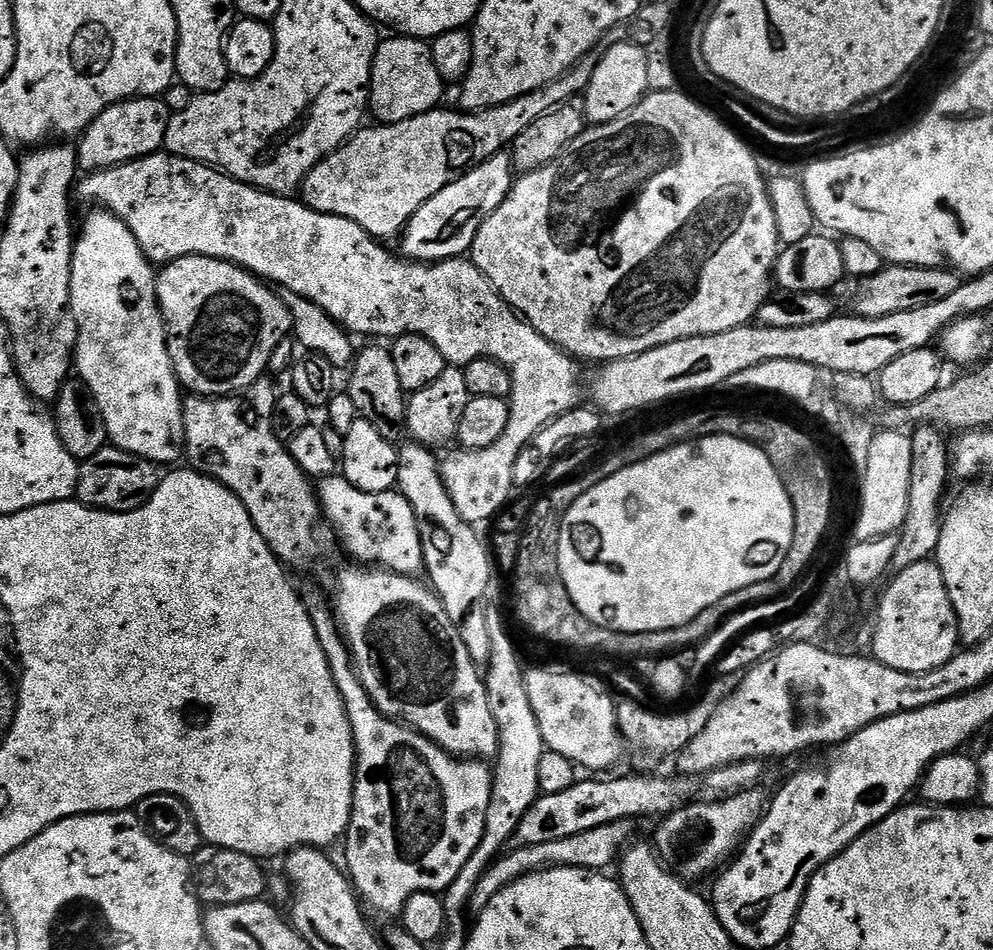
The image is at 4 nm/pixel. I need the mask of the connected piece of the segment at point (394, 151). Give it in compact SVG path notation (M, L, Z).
M589 54L575 64L565 76L558 77L546 87L534 90L522 98L514 98L502 106L483 108L480 112L440 112L433 110L410 118L406 122L397 124L380 124L376 128L364 126L356 135L341 144L335 152L329 154L325 160L318 162L314 170L304 180L302 185L303 203L313 208L315 212L337 215L362 226L372 236L385 238L384 236L399 237L408 227L408 220L419 208L438 190L446 190L446 186L460 180L470 169L482 163L486 158L505 151L530 126L537 118L542 118L550 110L554 110L559 104L566 104L583 97L584 92L590 86L590 78L596 69L597 57Z

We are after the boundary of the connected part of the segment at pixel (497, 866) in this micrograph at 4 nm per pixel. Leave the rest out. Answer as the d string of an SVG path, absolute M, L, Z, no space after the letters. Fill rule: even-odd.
M619 820L610 822L606 826L594 826L594 830L582 830L582 834L574 834L574 838L562 838L558 842L538 842L538 846L512 848L507 854L492 861L488 873L474 888L470 905L471 911L478 914L482 910L486 910L490 898L494 898L494 894L498 894L498 890L506 890L506 886L510 886L510 882L531 872L538 872L541 868L585 868L591 872L608 870L611 864L613 867L617 863L618 857L625 851L629 841L633 839L633 837L631 838L632 827L634 827L633 821Z

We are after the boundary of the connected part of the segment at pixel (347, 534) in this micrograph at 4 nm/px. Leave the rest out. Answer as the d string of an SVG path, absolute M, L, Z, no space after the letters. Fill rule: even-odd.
M333 474L319 481L318 499L323 519L336 531L340 544L353 556L360 566L375 566L385 572L397 572L400 576L419 577L424 572L422 534L418 534L418 518L414 518L414 506L398 490L390 492L367 492L358 490L343 474Z

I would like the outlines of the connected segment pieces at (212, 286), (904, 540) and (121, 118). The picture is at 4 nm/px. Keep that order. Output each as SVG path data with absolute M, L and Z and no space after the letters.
M209 256L178 258L159 269L156 300L160 304L160 315L164 317L168 353L176 379L189 393L209 398L231 396L243 392L268 372L268 363L275 347L288 338L292 330L288 307L271 290L267 283L261 282L248 269Z
M935 426L918 428L911 433L910 494L904 525L896 536L896 549L891 567L893 573L931 561L936 555L942 523L940 503L944 500L944 491L948 488L948 480L950 481L950 444L944 441L944 436L945 433Z
M137 98L112 104L102 110L79 137L75 145L77 165L85 173L101 172L104 168L154 155L164 147L166 126L171 117L167 104L160 98Z

